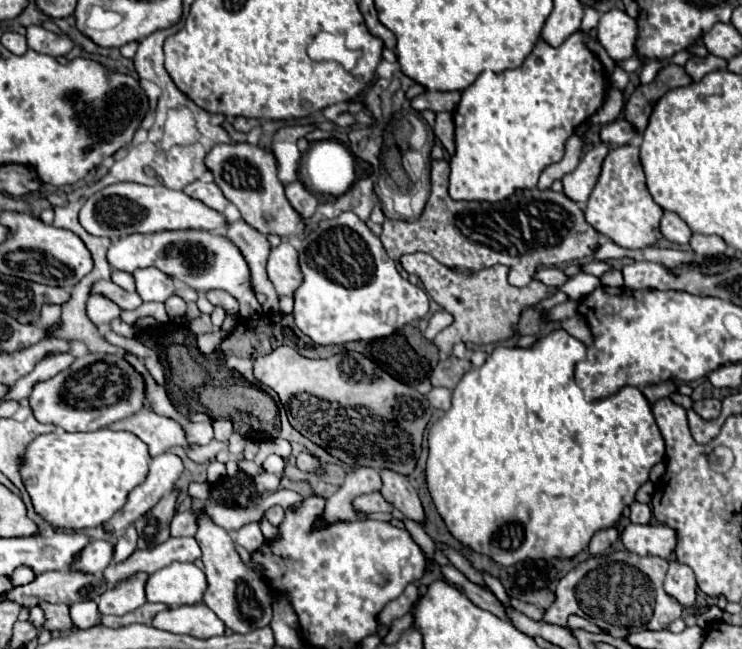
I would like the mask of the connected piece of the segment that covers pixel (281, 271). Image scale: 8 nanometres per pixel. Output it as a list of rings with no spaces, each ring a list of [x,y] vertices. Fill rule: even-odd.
[[[283,240],[277,248],[271,248],[267,258],[267,276],[277,294],[285,296],[293,296],[295,288],[301,284],[303,274],[297,266],[297,250],[289,240]]]

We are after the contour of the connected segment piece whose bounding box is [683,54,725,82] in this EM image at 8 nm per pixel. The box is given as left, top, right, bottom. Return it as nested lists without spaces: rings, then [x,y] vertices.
[[[711,54],[705,56],[705,58],[691,56],[683,68],[691,76],[693,82],[699,82],[705,74],[709,74],[713,70],[719,70],[719,68],[725,68],[725,60],[717,58],[717,56],[711,56]]]

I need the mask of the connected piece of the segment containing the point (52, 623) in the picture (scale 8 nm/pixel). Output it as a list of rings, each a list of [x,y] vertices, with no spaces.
[[[51,604],[49,606],[49,622],[45,624],[49,632],[71,632],[75,630],[75,624],[71,622],[69,616],[69,606],[67,604]]]

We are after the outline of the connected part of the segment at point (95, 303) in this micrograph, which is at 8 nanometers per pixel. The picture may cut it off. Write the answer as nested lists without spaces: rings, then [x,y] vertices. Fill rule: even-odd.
[[[93,294],[87,300],[87,316],[95,326],[109,326],[115,318],[119,318],[119,314],[121,314],[119,306],[105,296]]]

